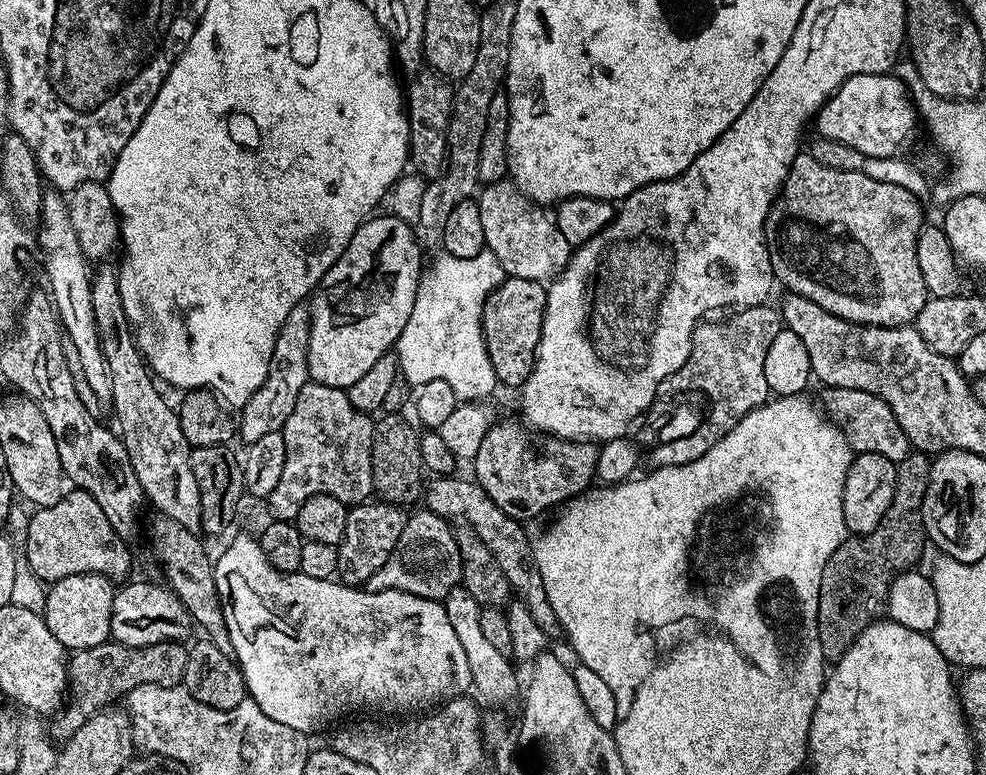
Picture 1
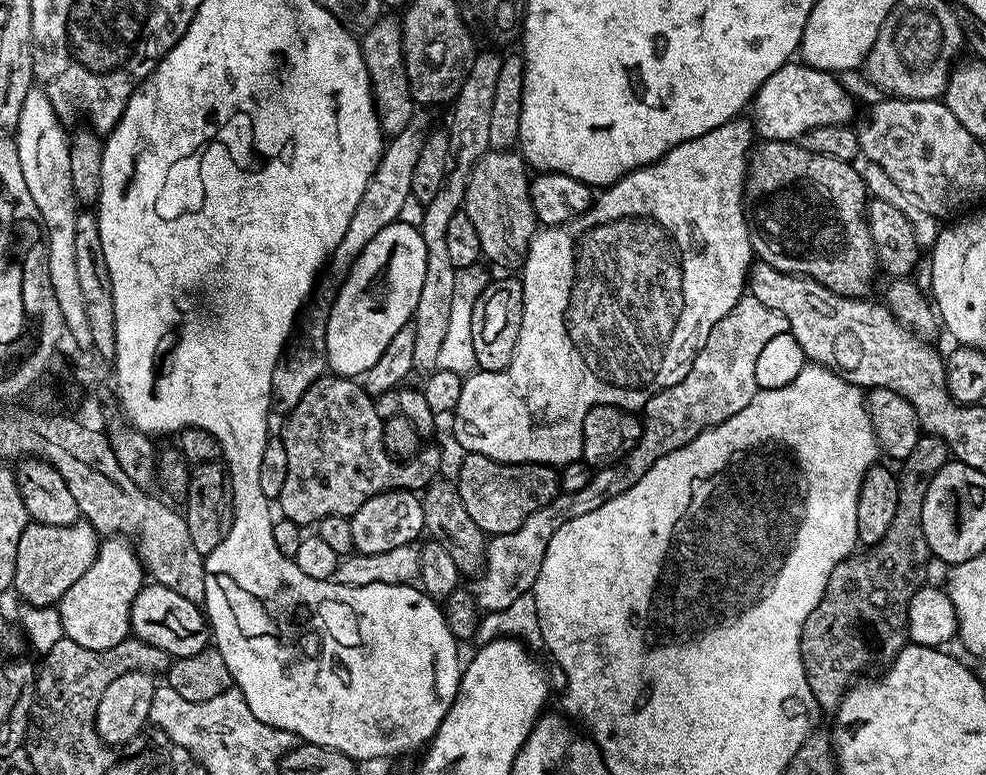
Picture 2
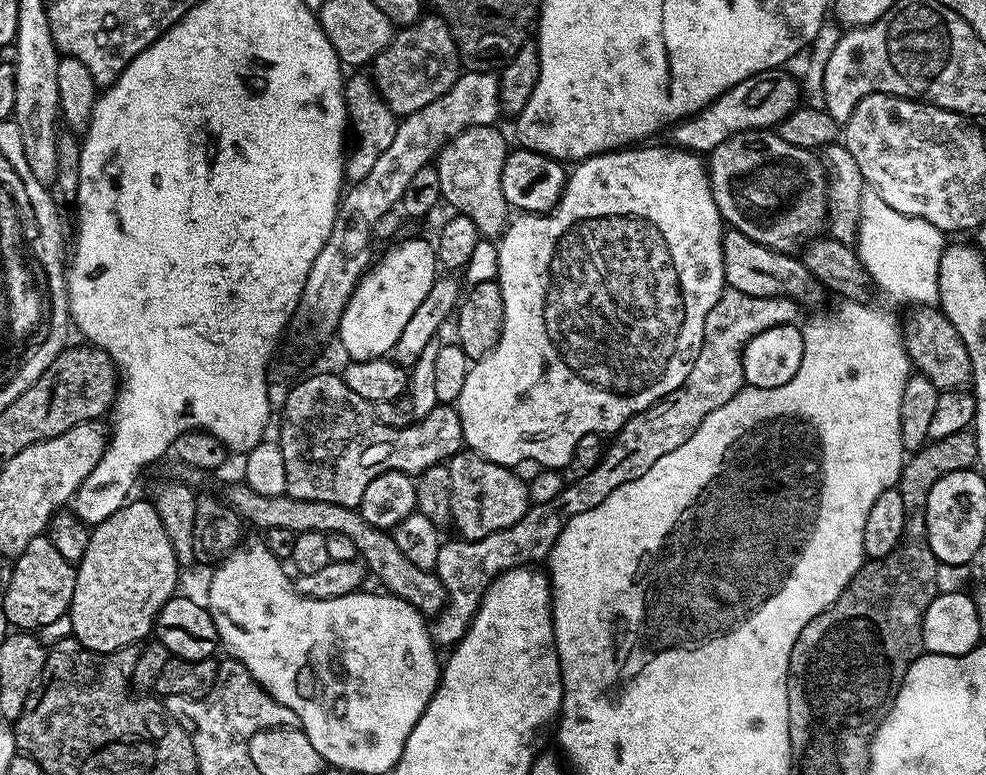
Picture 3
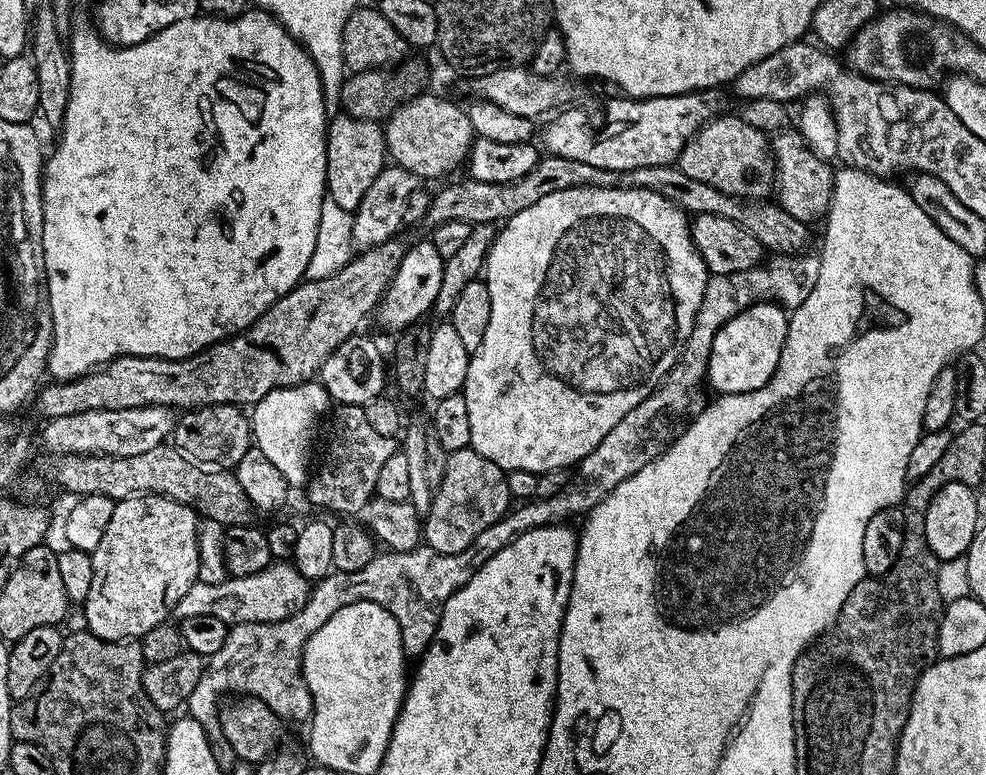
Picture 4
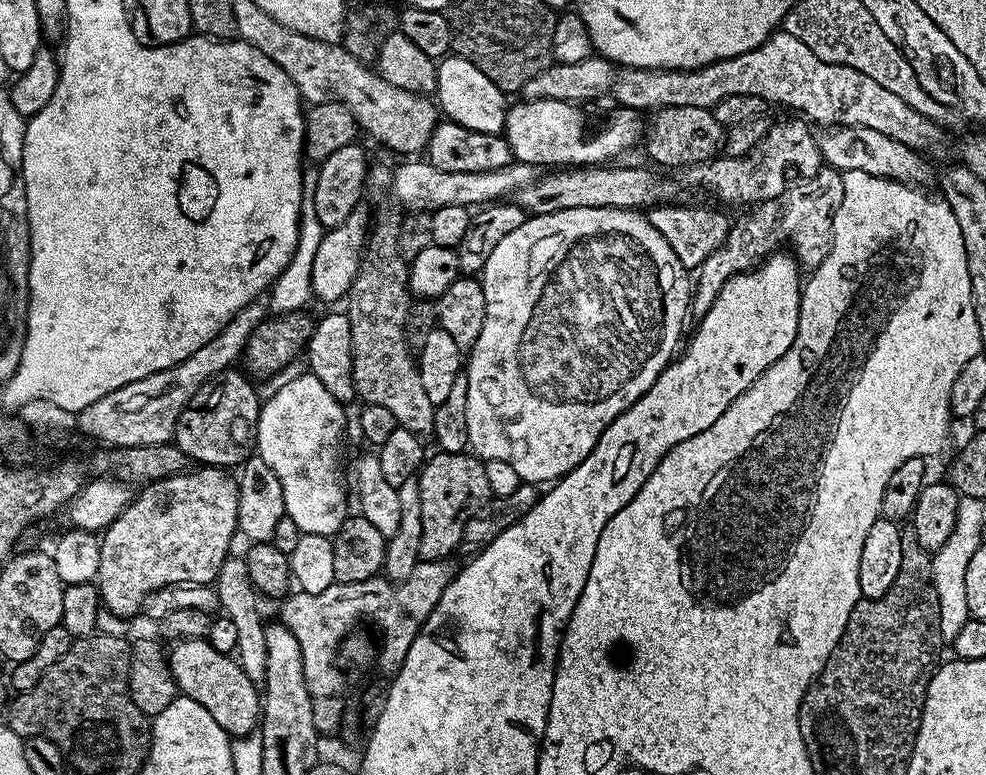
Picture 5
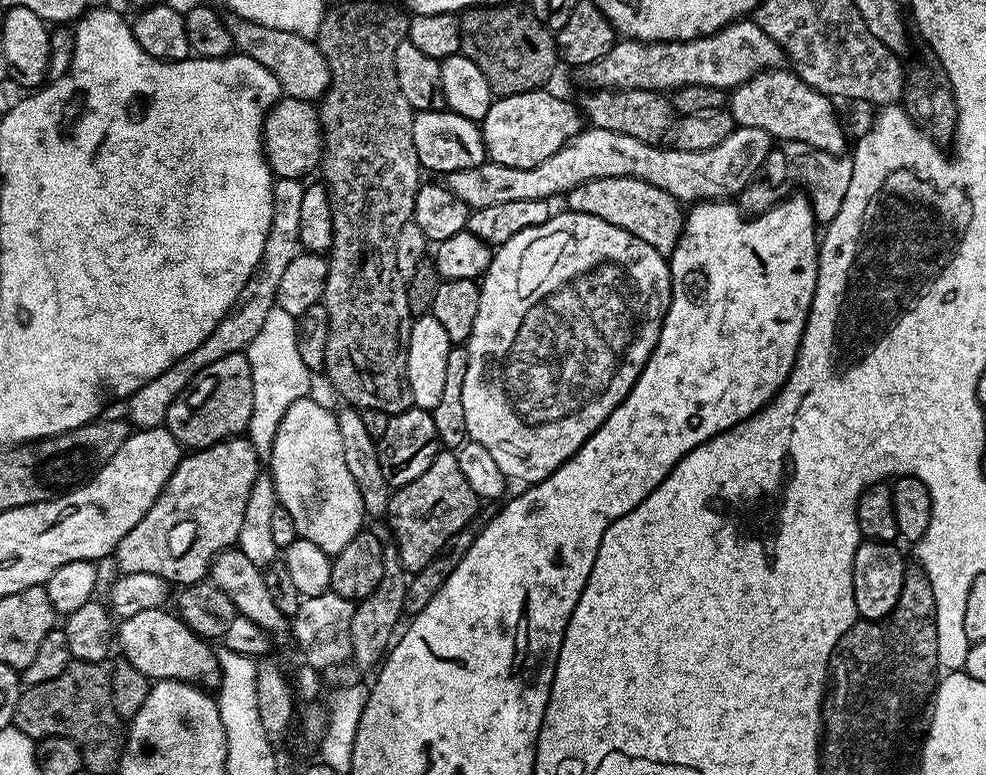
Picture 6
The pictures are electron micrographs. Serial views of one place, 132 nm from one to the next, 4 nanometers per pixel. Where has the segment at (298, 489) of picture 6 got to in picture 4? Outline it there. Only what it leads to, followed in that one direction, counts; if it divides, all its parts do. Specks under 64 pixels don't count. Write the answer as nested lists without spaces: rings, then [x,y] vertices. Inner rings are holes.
[[[316,380],[300,383],[294,387],[279,388],[258,401],[250,412],[252,436],[255,447],[269,458],[286,478],[289,487],[303,487],[310,476],[312,461],[310,450],[316,426],[330,406],[328,393]]]

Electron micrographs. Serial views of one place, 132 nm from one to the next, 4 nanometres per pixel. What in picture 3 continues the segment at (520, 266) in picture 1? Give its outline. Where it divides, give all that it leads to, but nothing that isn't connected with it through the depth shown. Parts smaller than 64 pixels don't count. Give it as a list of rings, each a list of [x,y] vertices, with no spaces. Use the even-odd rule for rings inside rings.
[[[490,124],[467,128],[449,140],[434,160],[443,203],[448,203],[459,215],[470,218],[484,238],[499,237],[510,220],[510,209],[502,194],[502,166],[510,144],[504,141],[498,129]]]

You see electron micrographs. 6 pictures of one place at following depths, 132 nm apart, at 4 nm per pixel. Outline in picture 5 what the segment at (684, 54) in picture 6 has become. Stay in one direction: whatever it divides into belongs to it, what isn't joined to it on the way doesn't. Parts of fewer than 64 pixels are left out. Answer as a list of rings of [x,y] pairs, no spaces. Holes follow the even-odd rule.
[[[783,30],[773,32],[762,46],[746,50],[746,54],[701,68],[635,68],[615,64],[599,54],[587,56],[582,62],[554,62],[542,74],[530,78],[522,89],[525,100],[557,100],[577,106],[583,105],[583,100],[609,96],[613,105],[635,108],[641,114],[647,113],[647,108],[713,108],[722,98],[733,94],[754,94],[754,98],[762,98],[769,105],[785,104],[796,111],[793,113],[809,121],[817,120],[823,126],[870,127],[917,150],[934,147],[942,136],[941,125],[902,102],[869,75],[850,66],[822,61],[809,46]]]

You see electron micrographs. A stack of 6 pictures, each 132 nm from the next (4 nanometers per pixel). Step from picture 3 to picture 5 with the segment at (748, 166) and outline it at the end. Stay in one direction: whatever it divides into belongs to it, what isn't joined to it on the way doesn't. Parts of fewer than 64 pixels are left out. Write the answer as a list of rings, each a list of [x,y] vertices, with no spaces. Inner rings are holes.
[[[674,106],[673,108],[661,108],[655,113],[656,116],[646,128],[646,135],[642,140],[642,148],[648,151],[648,156],[653,160],[653,165],[659,166],[664,170],[672,170],[668,168],[687,169],[690,164],[700,164],[704,160],[711,160],[721,151],[725,129],[714,118],[711,108],[699,108],[698,106]]]

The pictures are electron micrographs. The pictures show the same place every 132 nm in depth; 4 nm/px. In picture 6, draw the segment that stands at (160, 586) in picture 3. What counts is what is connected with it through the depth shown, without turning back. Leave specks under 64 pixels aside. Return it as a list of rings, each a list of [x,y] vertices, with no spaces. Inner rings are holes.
[[[243,435],[181,455],[180,465],[170,474],[170,482],[158,494],[154,506],[146,510],[146,518],[118,542],[114,561],[119,571],[158,574],[172,586],[201,583],[217,553],[235,545],[250,486],[261,470],[262,457]]]

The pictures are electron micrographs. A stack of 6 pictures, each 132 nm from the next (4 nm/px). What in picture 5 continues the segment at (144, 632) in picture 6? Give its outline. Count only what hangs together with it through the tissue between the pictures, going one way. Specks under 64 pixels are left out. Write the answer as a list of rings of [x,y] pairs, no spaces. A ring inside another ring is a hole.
[[[207,639],[177,640],[171,648],[172,653],[169,651],[166,659],[179,691],[198,702],[198,706],[206,706],[214,722],[218,722],[229,736],[253,735],[262,715],[262,692],[250,678],[246,678],[239,663],[229,653],[214,650]]]

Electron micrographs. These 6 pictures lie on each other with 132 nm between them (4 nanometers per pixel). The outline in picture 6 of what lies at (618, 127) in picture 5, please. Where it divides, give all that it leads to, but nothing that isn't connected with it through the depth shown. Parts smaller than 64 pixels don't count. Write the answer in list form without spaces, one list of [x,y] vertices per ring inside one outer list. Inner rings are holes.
[[[537,90],[493,99],[482,121],[484,150],[491,163],[519,168],[538,166],[538,162],[562,150],[562,146],[566,146],[582,131],[581,109],[573,101],[572,105],[570,101],[548,91]]]

